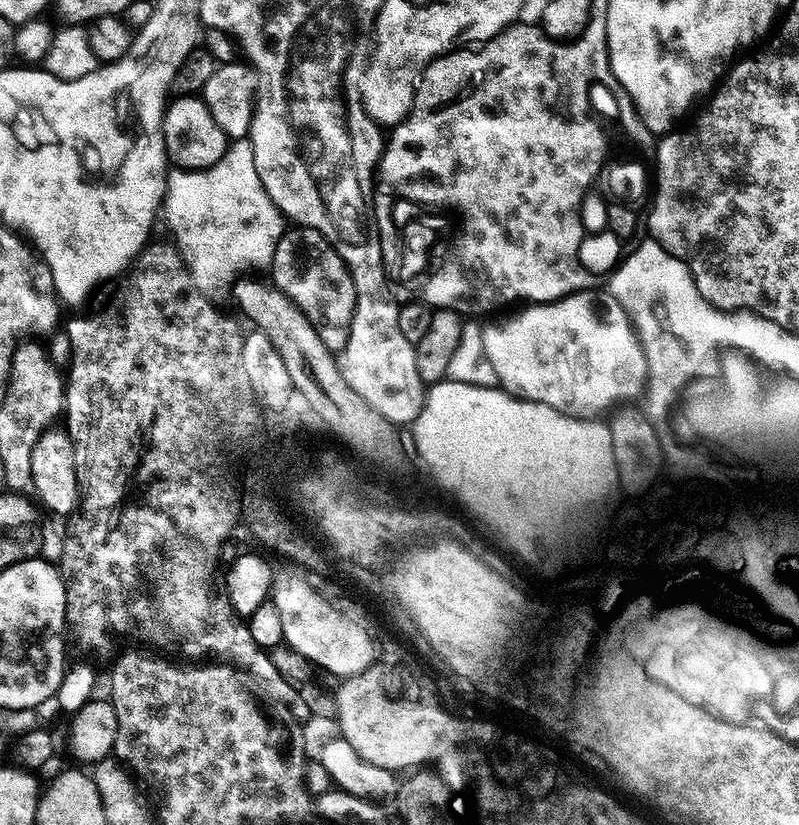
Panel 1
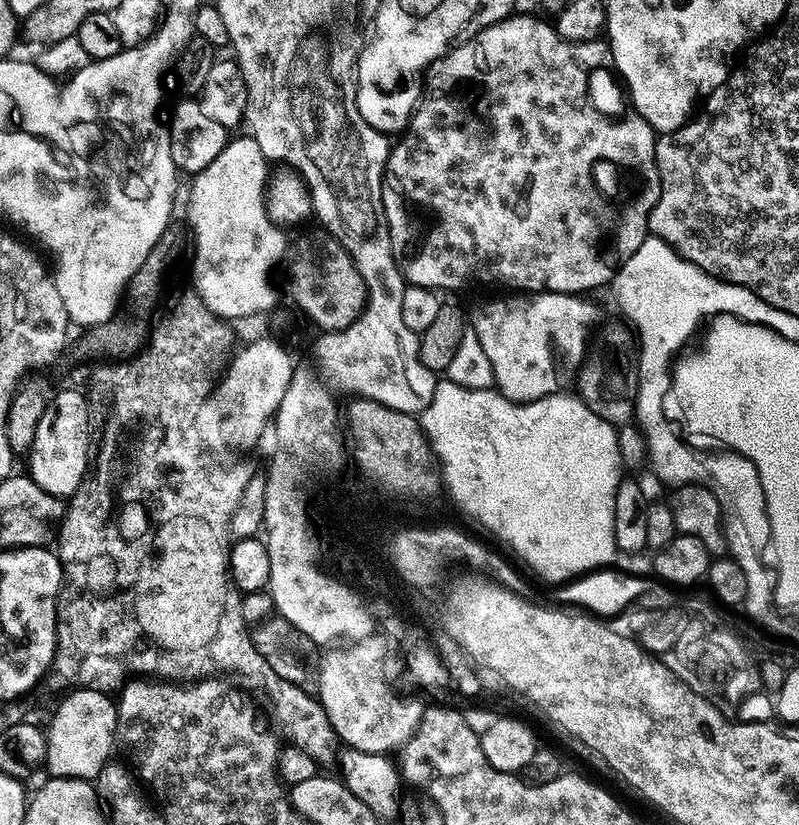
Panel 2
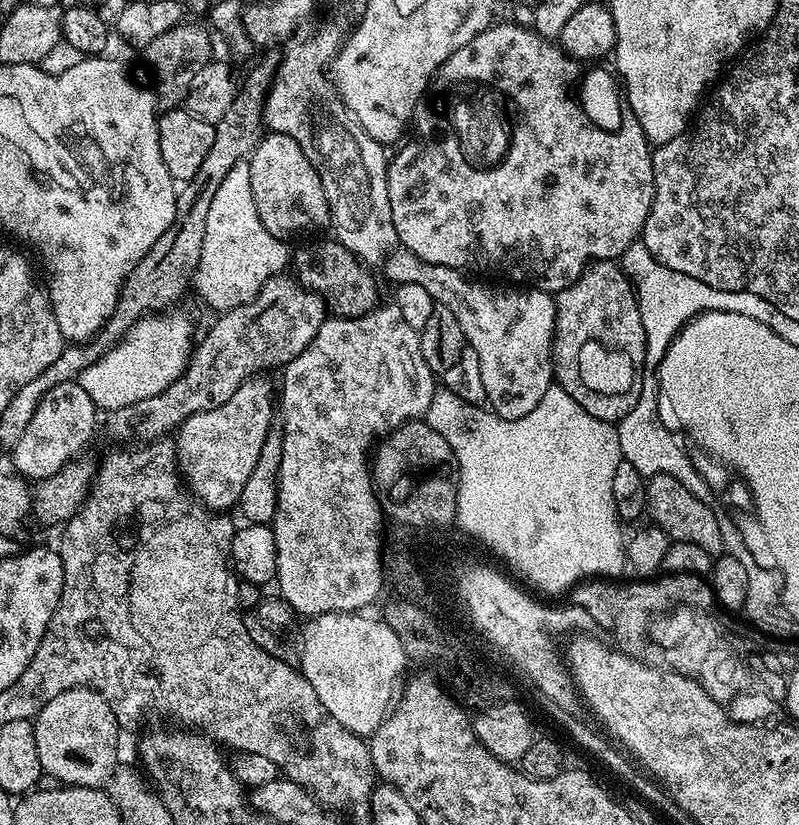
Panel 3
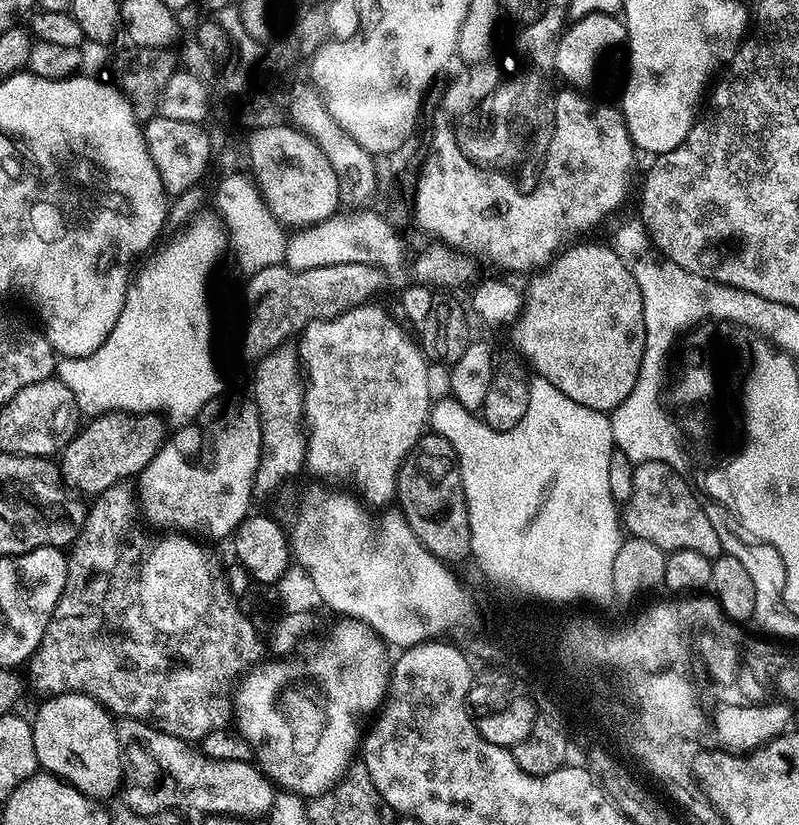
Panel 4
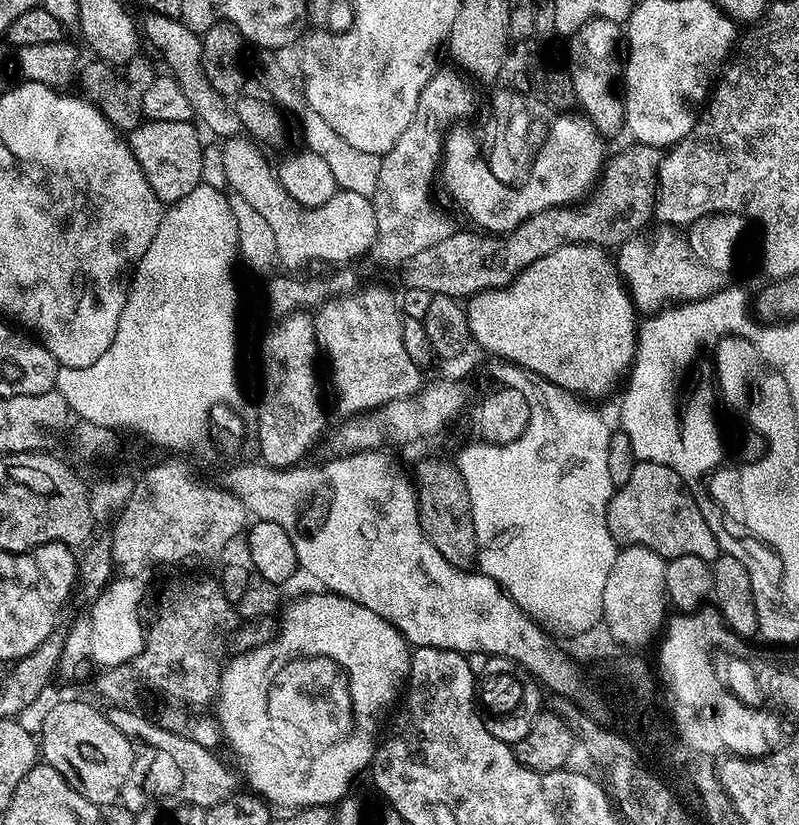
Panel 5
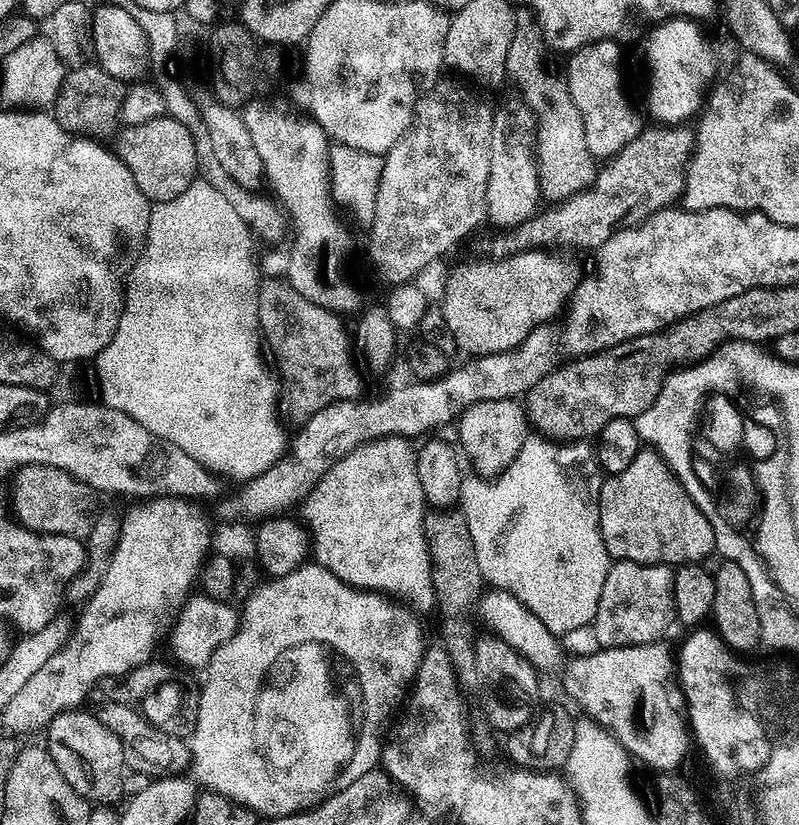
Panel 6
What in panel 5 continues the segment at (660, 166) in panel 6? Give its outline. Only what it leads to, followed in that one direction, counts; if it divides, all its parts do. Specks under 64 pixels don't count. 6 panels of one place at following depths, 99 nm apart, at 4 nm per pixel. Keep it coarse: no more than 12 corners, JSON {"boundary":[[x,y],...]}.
{"boundary":[[661,149],[605,163],[575,206],[505,236],[456,230],[403,287],[471,298],[567,244],[619,249],[649,227]]}

